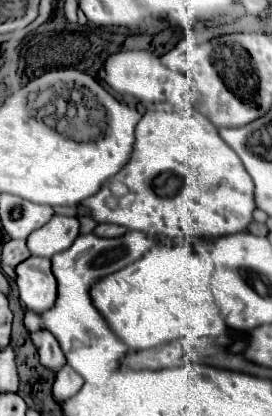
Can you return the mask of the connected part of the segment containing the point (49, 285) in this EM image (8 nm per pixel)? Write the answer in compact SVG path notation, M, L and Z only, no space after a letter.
M30 257L16 267L20 301L26 309L44 313L56 303L56 279L50 271L50 259Z

